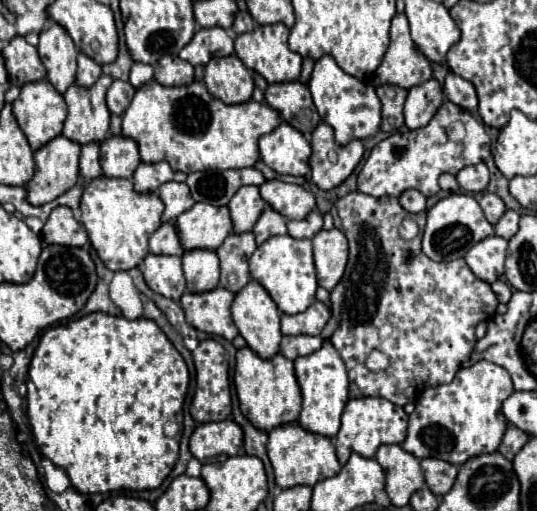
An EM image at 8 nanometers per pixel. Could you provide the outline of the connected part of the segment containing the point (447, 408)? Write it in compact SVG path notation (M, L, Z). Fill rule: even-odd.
M481 359L459 369L449 385L431 387L419 395L415 411L409 415L409 429L403 449L413 453L417 459L437 457L453 465L463 465L475 455L497 451L507 429L501 405L513 391L509 373L491 361Z

